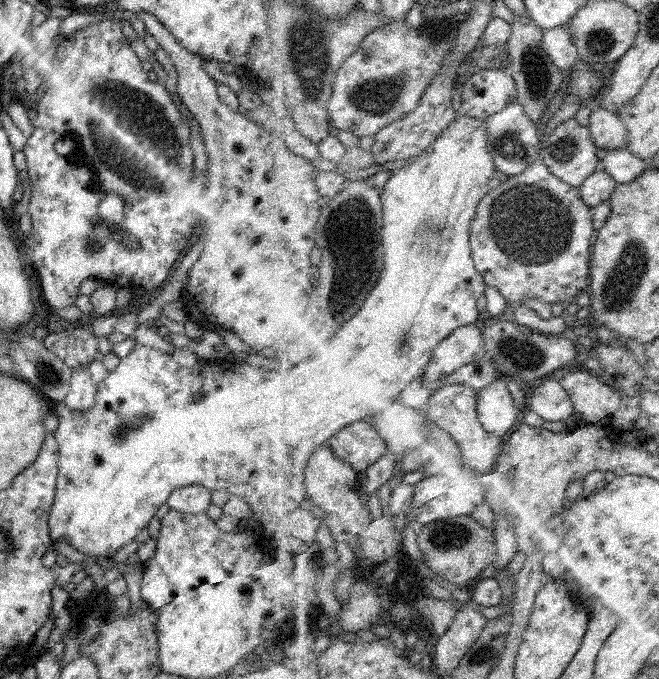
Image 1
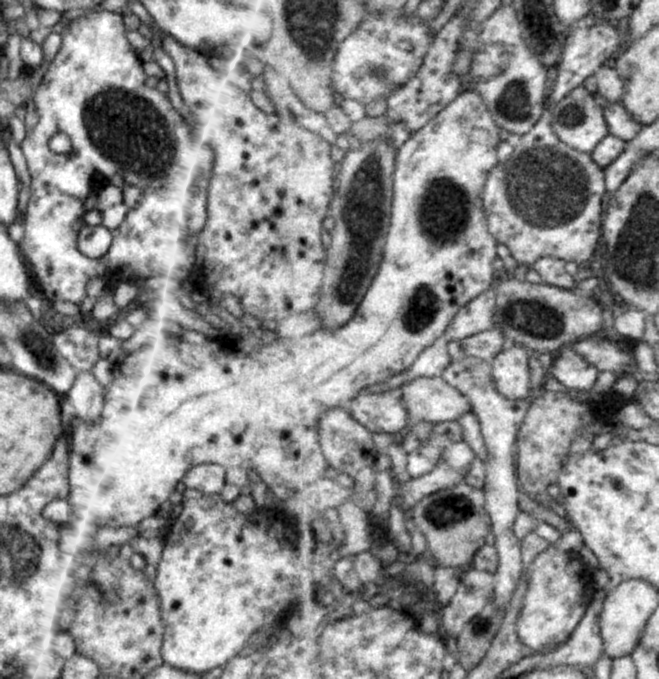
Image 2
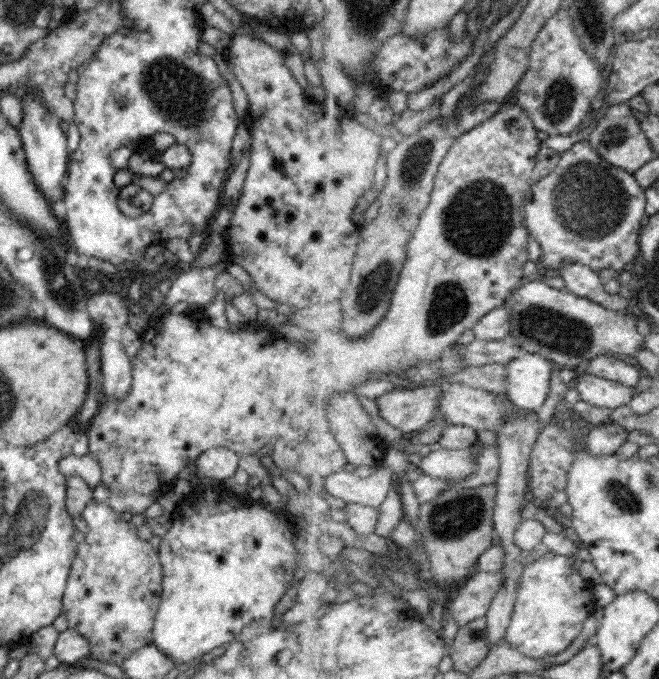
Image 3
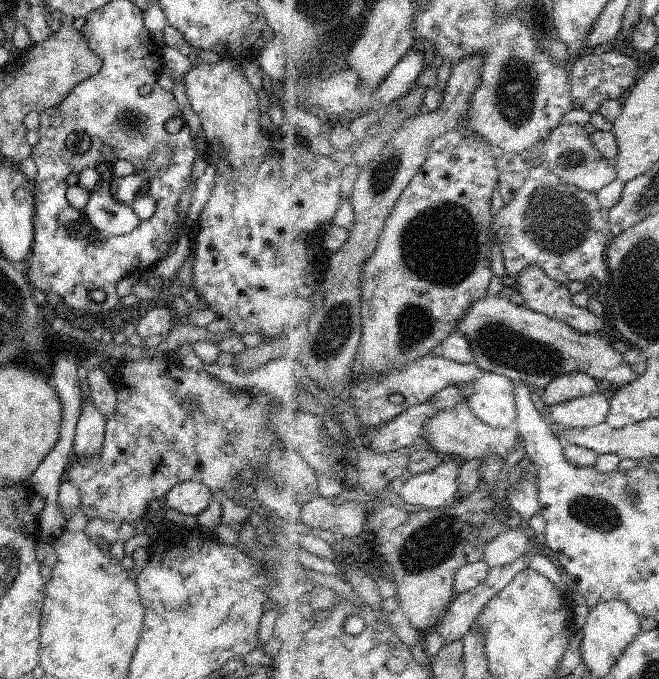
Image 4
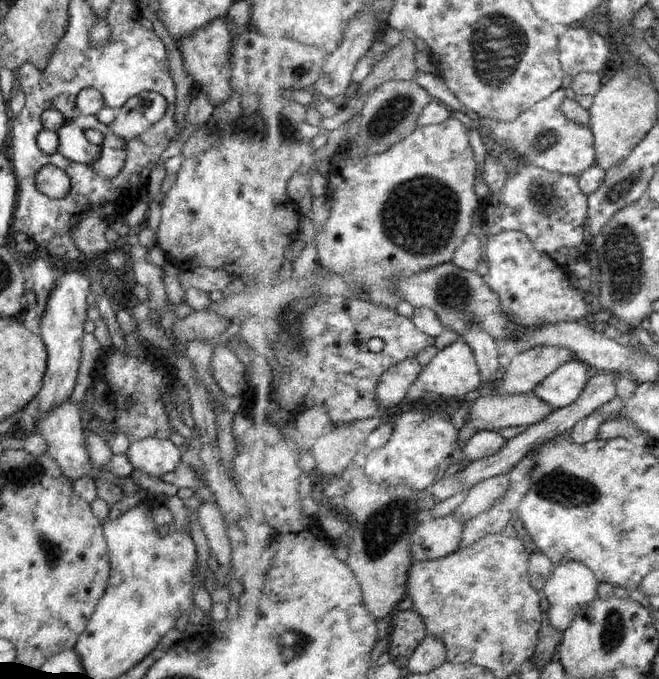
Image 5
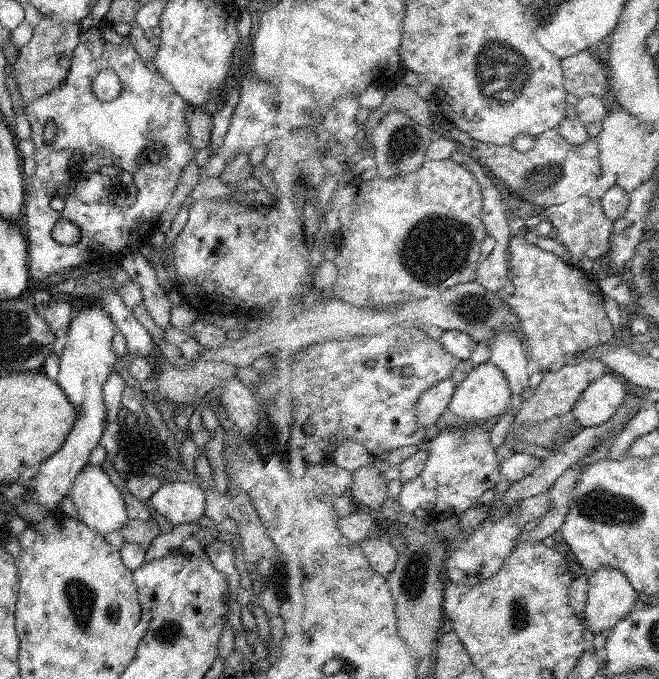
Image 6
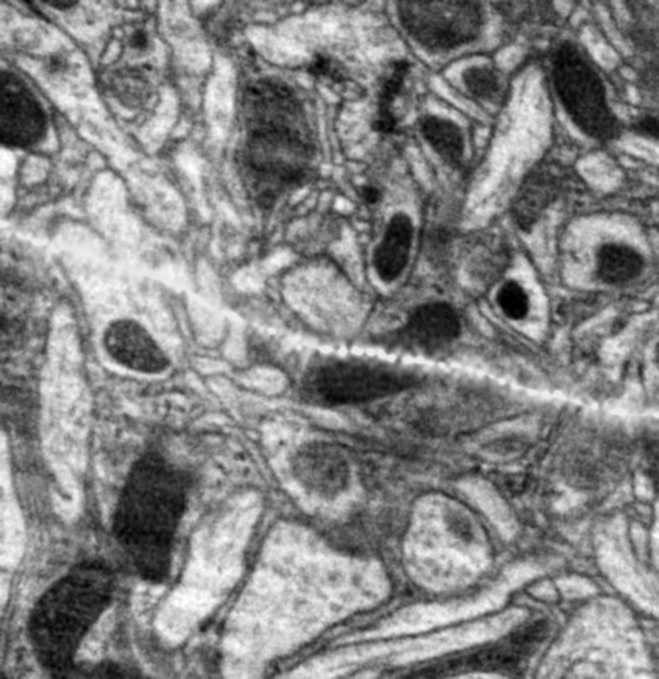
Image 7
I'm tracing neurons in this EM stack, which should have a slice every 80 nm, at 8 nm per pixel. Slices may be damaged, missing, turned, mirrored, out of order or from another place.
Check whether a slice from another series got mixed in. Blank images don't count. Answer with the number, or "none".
7

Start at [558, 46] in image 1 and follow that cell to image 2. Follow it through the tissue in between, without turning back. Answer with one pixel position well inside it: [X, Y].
[569, 8]

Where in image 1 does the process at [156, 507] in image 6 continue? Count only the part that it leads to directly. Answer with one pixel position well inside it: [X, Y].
[192, 499]

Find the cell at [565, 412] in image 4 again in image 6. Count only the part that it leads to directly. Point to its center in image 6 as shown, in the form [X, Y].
[603, 401]

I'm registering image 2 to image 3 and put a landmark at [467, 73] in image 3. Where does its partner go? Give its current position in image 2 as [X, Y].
[418, 70]

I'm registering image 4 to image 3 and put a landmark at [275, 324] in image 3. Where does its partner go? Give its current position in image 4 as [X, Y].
[244, 356]

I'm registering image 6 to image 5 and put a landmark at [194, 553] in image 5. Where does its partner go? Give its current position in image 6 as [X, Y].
[236, 587]

